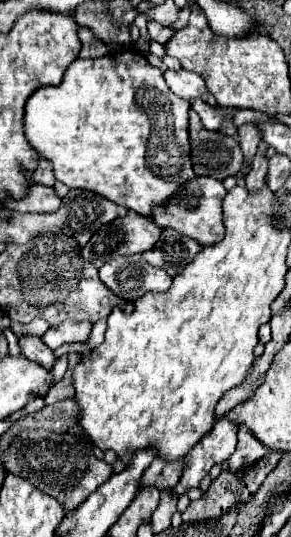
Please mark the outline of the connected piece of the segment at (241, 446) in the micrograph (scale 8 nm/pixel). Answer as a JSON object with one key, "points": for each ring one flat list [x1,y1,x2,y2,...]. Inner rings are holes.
{"points":[[240,426,238,446,228,460,230,470,242,470,242,466,250,466,250,462,260,460,266,454,266,450,268,448,258,438,254,438,254,434,246,426]]}

